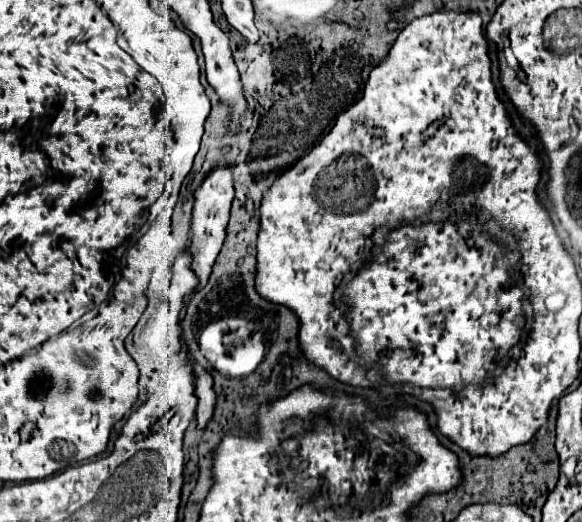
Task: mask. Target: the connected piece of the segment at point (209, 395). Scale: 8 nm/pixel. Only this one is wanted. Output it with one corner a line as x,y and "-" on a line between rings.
194,365
194,373
196,373
196,395
198,395
196,421
198,421
198,429
204,429
206,423
208,423
208,419
212,417
212,411
214,411
212,377
208,375
208,371
204,371
198,365

